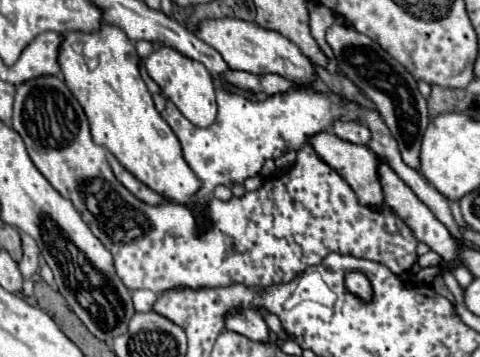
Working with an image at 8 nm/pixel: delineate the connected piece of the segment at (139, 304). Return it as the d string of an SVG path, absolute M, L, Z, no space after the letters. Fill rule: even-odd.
M134 290L132 300L134 300L134 308L138 312L150 312L152 304L156 302L156 294L150 290Z

